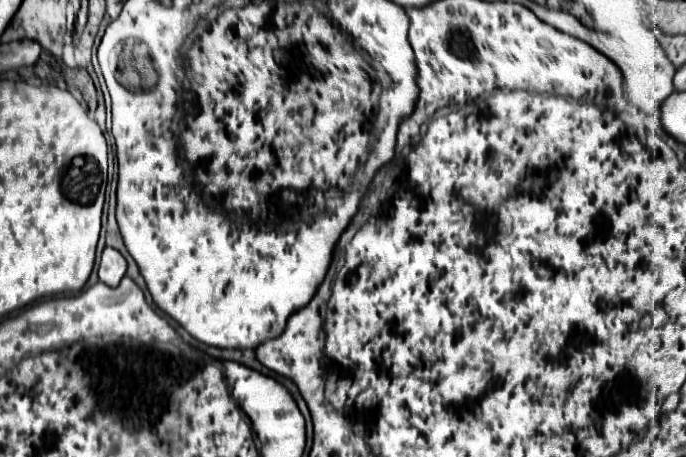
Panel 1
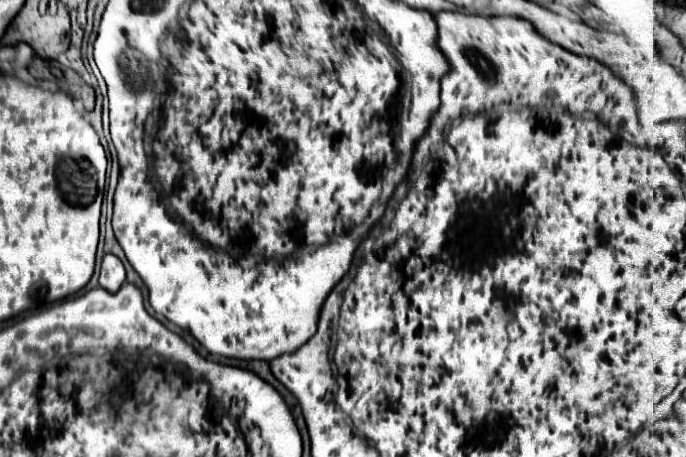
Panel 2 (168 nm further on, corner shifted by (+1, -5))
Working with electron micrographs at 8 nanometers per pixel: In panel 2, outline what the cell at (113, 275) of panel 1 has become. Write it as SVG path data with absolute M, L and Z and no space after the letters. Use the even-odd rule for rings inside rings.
M105 255L101 263L99 285L107 291L117 291L125 281L125 267L115 255Z

